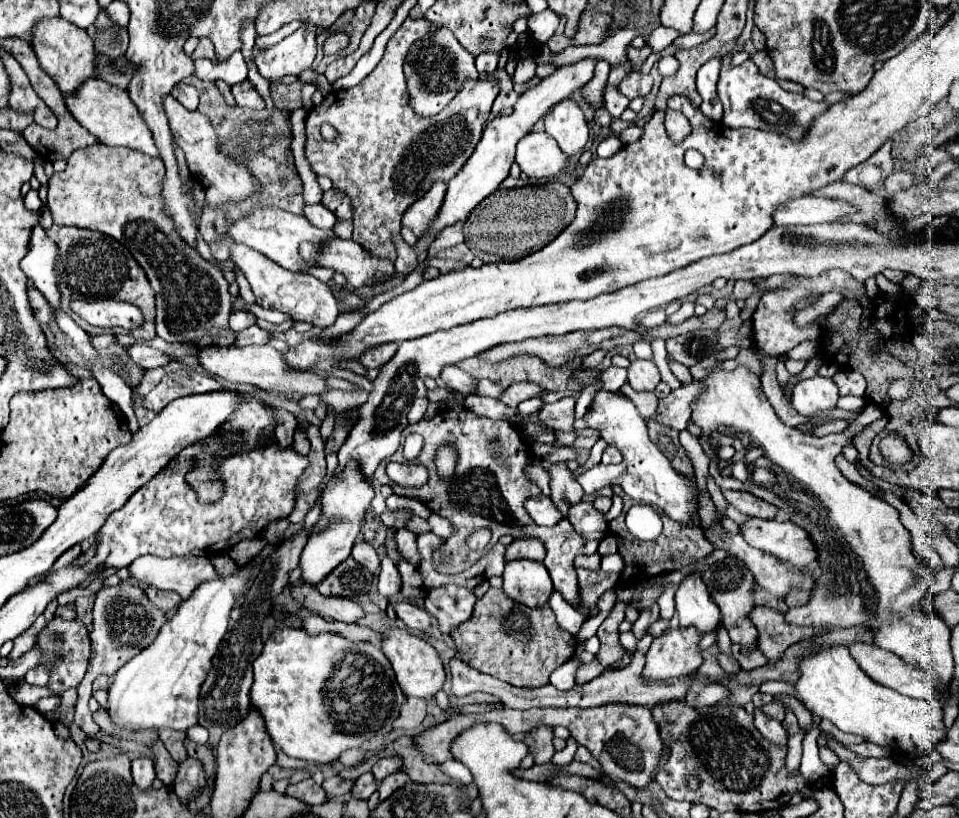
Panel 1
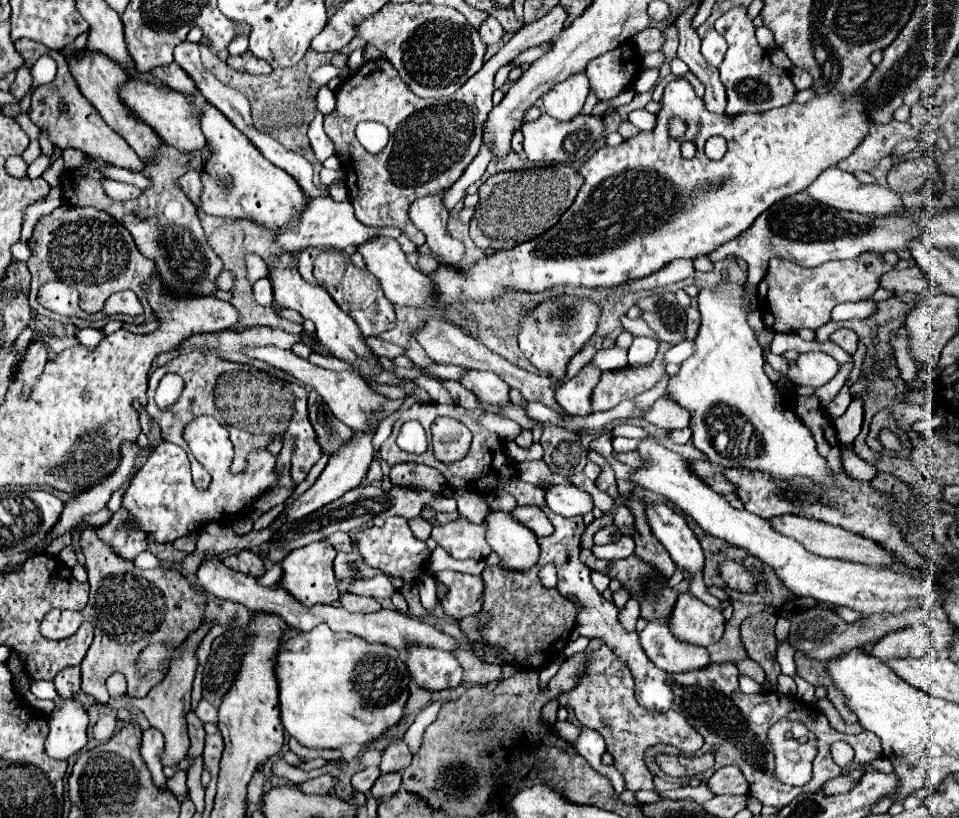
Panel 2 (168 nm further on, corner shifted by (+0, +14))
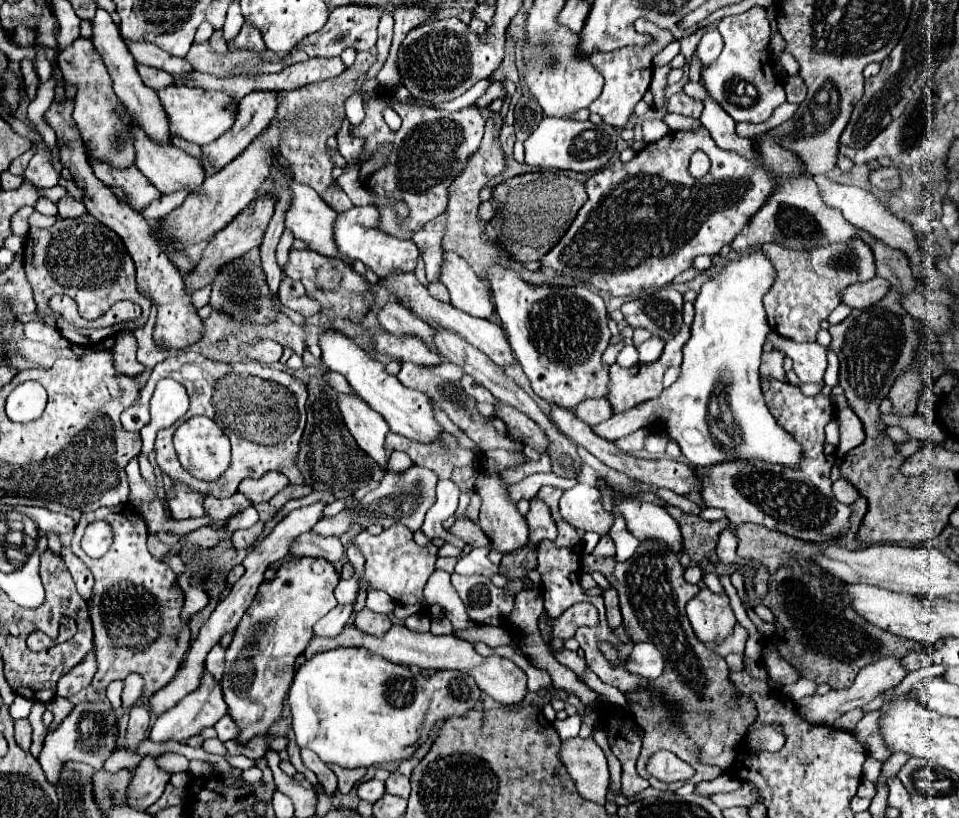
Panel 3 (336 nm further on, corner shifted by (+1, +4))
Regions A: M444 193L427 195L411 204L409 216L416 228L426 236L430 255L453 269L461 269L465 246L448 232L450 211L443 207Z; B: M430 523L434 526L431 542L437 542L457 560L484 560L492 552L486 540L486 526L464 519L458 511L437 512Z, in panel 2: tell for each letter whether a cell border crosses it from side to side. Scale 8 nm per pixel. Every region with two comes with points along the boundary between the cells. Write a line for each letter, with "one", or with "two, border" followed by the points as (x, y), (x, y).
A: one
B: two, border (461, 517), (454, 521), (434, 526)

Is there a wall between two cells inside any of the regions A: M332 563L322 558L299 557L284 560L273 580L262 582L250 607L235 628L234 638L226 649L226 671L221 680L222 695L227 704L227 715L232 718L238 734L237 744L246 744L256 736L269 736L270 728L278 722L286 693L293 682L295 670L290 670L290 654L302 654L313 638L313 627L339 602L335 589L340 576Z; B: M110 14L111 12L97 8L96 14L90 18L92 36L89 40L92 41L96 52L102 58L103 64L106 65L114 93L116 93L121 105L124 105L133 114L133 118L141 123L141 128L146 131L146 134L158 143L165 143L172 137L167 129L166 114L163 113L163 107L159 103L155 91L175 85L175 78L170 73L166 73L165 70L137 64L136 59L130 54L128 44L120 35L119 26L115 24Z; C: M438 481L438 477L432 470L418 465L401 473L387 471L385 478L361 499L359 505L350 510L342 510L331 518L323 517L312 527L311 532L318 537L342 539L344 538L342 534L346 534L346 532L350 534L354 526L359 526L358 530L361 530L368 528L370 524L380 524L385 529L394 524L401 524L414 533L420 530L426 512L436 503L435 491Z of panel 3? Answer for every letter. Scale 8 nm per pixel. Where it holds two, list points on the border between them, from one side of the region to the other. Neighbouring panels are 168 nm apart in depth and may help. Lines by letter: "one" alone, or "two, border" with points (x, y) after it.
A: one
B: two, border (137, 64), (137, 73), (141, 81), (147, 87), (155, 90)
C: one

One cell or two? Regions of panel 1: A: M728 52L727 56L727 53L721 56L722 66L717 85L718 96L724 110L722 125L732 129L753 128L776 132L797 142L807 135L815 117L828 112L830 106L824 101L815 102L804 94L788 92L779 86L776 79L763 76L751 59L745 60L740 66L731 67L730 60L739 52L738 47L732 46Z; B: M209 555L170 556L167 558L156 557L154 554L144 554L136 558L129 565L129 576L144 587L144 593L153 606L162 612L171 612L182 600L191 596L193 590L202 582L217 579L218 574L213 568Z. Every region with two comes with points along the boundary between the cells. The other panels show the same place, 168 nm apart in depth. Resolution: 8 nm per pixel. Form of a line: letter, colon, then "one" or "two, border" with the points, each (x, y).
A: one
B: two, border (144, 587), (152, 585), (165, 591), (173, 591), (182, 599)

